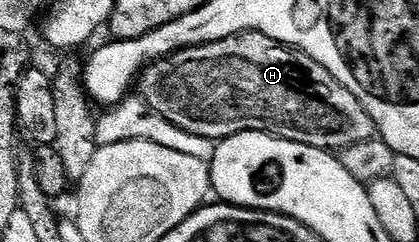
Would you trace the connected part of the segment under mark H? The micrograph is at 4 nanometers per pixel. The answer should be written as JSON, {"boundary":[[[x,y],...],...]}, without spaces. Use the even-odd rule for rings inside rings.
{"boundary":[[[240,32],[238,35],[225,40],[210,42],[209,44],[196,44],[192,48],[183,48],[181,52],[175,52],[166,58],[156,60],[140,73],[138,95],[141,100],[147,102],[153,112],[166,118],[166,122],[178,126],[178,130],[186,130],[190,134],[201,136],[213,142],[225,140],[228,136],[236,136],[239,132],[265,132],[271,136],[286,137],[290,142],[298,142],[306,146],[339,150],[354,146],[358,142],[366,142],[377,135],[376,124],[370,118],[370,114],[366,114],[362,102],[358,102],[358,98],[354,98],[354,94],[350,94],[350,90],[346,90],[346,86],[342,86],[342,82],[338,82],[338,78],[334,78],[334,74],[330,74],[330,70],[326,70],[326,66],[314,62],[314,58],[310,58],[305,52],[293,50],[289,45],[280,44],[274,38],[261,32]]]}

